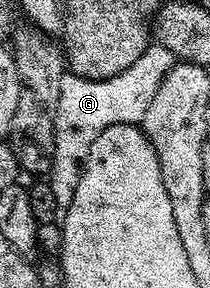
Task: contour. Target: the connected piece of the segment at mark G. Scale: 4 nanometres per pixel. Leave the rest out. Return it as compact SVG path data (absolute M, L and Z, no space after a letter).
M150 42L123 70L123 74L115 74L115 78L106 80L88 80L82 76L67 74L63 82L59 82L59 110L55 110L55 154L53 170L48 173L47 182L55 193L58 209L71 206L71 198L75 198L75 190L79 186L79 178L83 174L83 166L87 154L91 154L91 142L107 130L107 126L116 124L140 125L147 114L147 106L151 106L151 98L155 98L155 90L163 82L165 75L172 70L175 57L162 44Z

